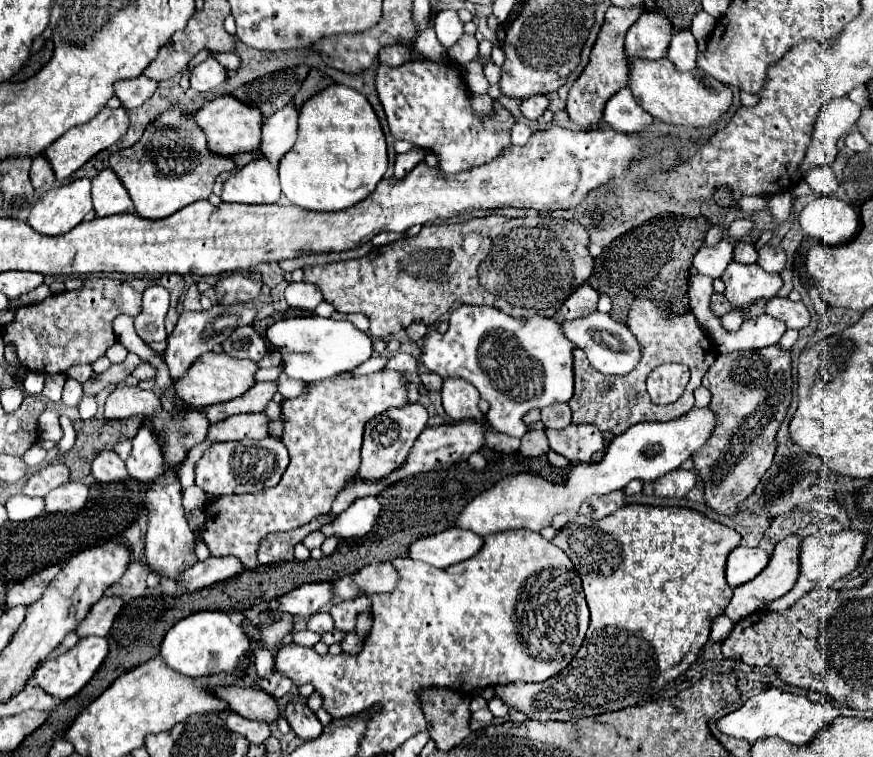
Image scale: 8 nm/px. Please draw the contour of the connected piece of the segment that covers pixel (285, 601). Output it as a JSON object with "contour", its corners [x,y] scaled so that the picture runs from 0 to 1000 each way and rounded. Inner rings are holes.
{"contour":[[[379,770],[345,773],[342,778],[336,778],[333,783],[320,789],[317,807],[306,804],[304,810],[315,815],[317,820],[322,818],[324,810],[331,810],[336,815],[356,815],[377,794],[379,794]]]}

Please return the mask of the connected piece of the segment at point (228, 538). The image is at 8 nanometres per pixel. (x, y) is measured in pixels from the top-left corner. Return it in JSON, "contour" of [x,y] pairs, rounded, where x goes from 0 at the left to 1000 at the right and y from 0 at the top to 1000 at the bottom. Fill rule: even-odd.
{"contour":[[[434,490],[425,495],[384,495],[379,501],[354,506],[352,517],[342,524],[324,527],[322,543],[324,543],[324,588],[331,596],[331,614],[324,625],[317,643],[301,646],[297,651],[283,651],[283,654],[251,654],[246,662],[242,662],[235,670],[237,691],[233,701],[233,715],[239,723],[242,733],[246,736],[260,736],[267,733],[276,741],[281,752],[292,752],[297,746],[294,741],[294,725],[297,715],[315,701],[331,701],[349,694],[352,688],[359,688],[361,683],[377,678],[379,664],[384,657],[393,649],[393,643],[407,630],[411,620],[411,596],[416,585],[416,567],[418,559],[432,548],[443,546],[450,538],[464,538],[468,532],[466,524],[466,509],[468,503],[457,490]]]}

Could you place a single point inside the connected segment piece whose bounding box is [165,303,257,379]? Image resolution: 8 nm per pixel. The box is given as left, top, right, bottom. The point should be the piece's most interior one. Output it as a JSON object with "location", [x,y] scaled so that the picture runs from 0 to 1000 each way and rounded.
{"location":[225,439]}

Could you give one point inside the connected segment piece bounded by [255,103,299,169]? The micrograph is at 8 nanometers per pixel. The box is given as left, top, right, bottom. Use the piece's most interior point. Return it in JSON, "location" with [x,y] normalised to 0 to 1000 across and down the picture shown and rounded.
{"location":[320,176]}

